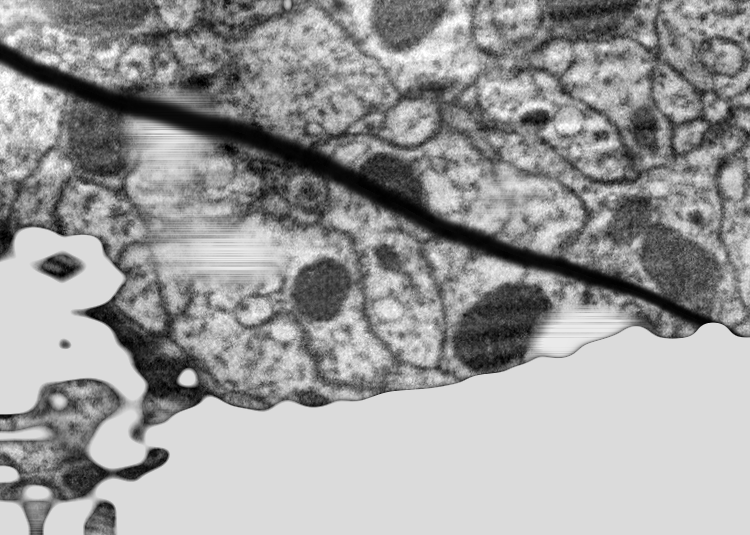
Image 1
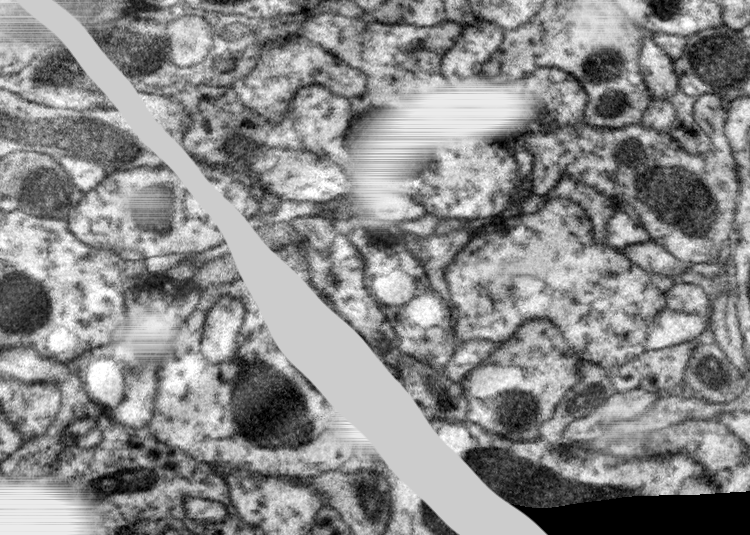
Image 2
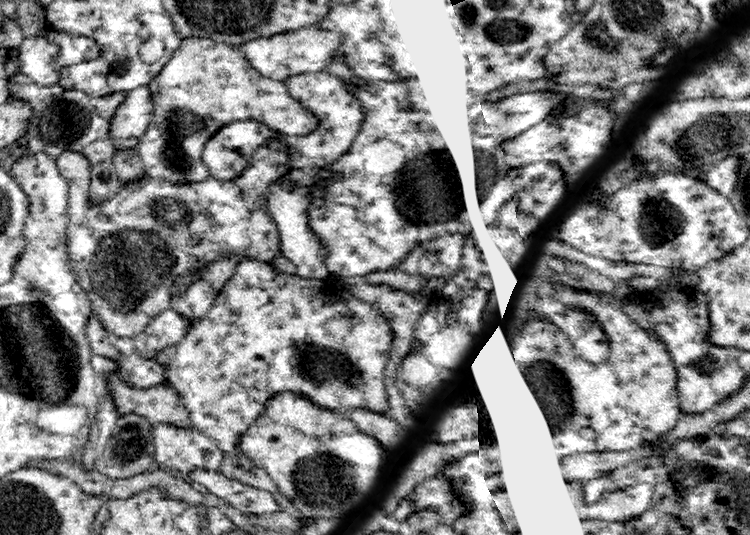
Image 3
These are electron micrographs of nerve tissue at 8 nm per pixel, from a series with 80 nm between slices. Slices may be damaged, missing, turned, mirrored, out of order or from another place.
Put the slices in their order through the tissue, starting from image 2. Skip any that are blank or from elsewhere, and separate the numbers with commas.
2, 3, 1

